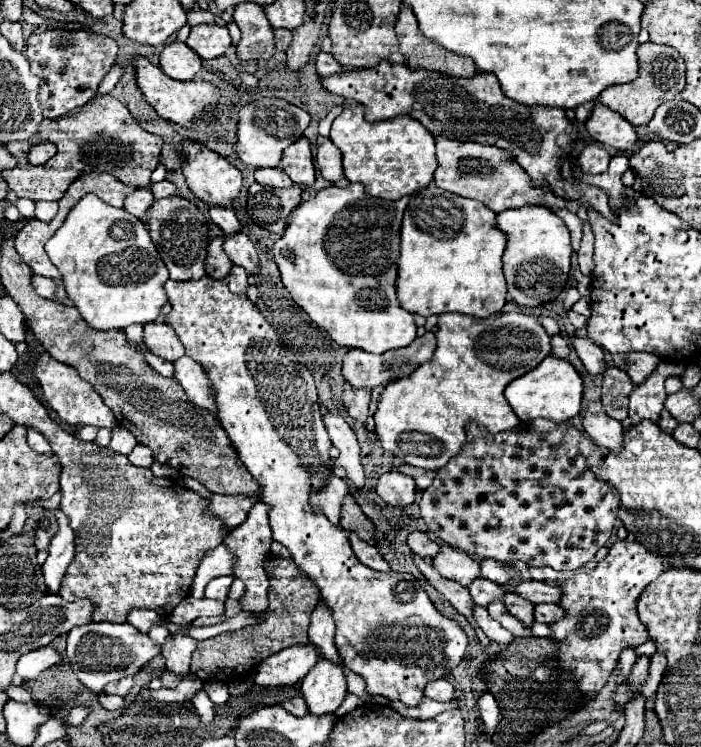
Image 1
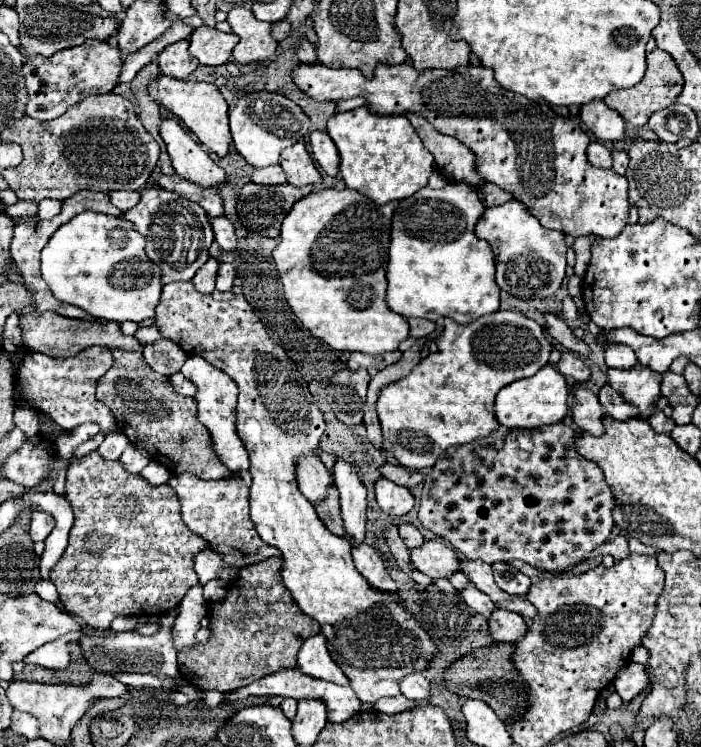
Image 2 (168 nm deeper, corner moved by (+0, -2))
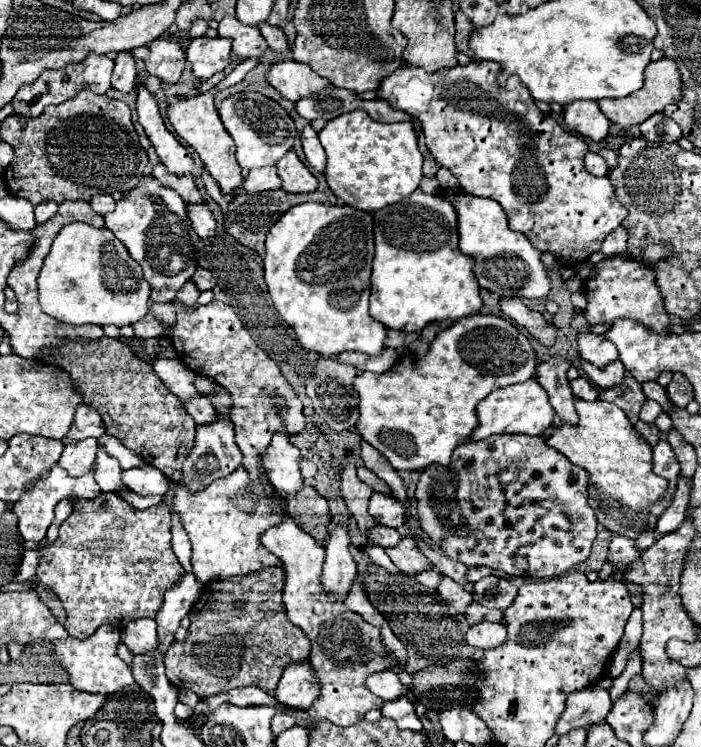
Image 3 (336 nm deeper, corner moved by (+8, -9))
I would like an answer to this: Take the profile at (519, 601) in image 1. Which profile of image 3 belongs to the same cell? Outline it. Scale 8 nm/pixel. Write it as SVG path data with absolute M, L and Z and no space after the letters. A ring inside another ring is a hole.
M481 622L469 628L465 634L467 642L475 648L497 648L507 640L507 628L505 624L495 624L495 622Z

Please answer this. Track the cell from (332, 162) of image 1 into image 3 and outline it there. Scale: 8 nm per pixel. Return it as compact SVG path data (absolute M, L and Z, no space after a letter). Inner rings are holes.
M305 126L301 140L303 140L303 152L305 152L305 158L307 158L309 166L315 172L323 174L327 160L325 160L325 150L323 150L319 138L317 138L317 132L311 126Z

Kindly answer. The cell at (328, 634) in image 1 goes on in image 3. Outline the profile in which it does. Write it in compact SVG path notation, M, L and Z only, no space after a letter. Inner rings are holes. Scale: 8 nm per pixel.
M309 660L293 662L285 668L275 690L275 698L281 704L289 704L291 708L309 708L321 694L319 680L315 678L317 674Z

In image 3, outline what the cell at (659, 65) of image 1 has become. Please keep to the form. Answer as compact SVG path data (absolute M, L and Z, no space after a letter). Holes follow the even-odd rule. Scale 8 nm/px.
M661 58L657 62L651 62L647 68L645 68L645 80L643 80L643 88L625 96L625 98L603 98L599 100L599 108L601 112L613 122L613 124L619 124L621 128L629 128L629 126L637 126L641 124L643 120L647 120L649 116L657 114L657 112L663 112L665 106L673 104L681 100L681 78L679 78L679 72L677 72L677 66L675 66L675 60L671 58Z

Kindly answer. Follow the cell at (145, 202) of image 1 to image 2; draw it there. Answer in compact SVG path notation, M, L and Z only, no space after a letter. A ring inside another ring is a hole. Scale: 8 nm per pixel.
M111 191L111 193L109 193L109 201L111 201L117 209L127 211L127 209L131 209L131 207L137 205L139 193L135 193L135 191Z

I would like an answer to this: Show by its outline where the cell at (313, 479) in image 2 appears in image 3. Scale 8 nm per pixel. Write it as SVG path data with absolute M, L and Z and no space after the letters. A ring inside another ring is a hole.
M275 434L263 458L269 470L269 480L277 492L297 494L303 488L303 476L299 468L301 452L287 436Z

